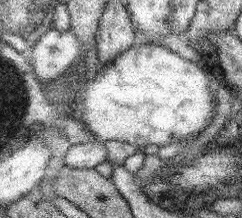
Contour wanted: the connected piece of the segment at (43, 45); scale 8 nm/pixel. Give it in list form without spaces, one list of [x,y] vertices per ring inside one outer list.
[[[53,28],[34,47],[34,68],[39,80],[55,82],[81,57],[83,40],[73,33],[73,28],[67,32]]]

